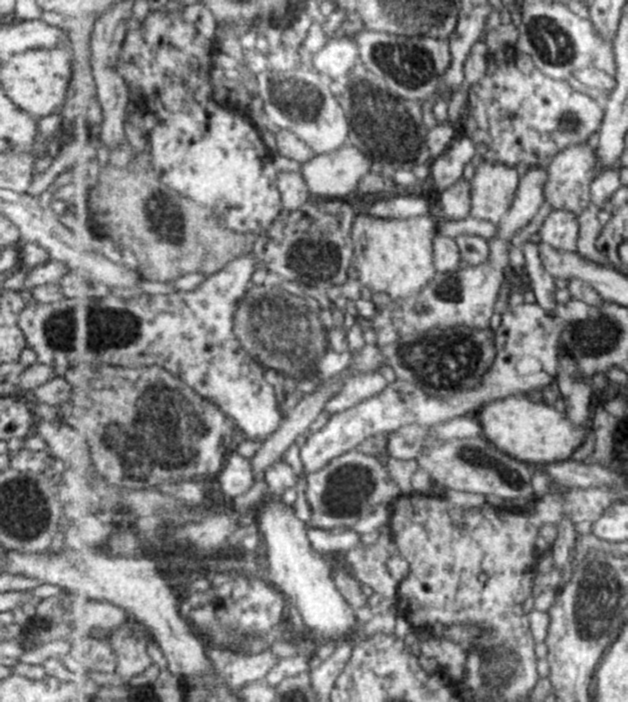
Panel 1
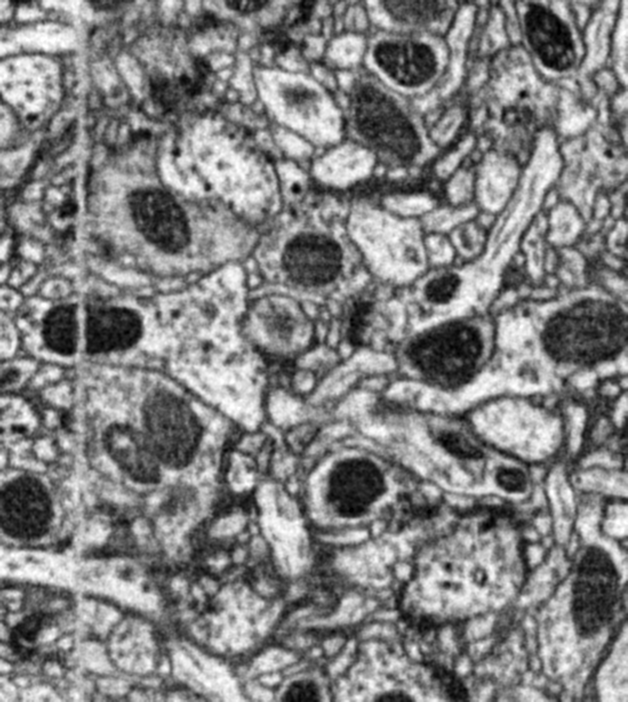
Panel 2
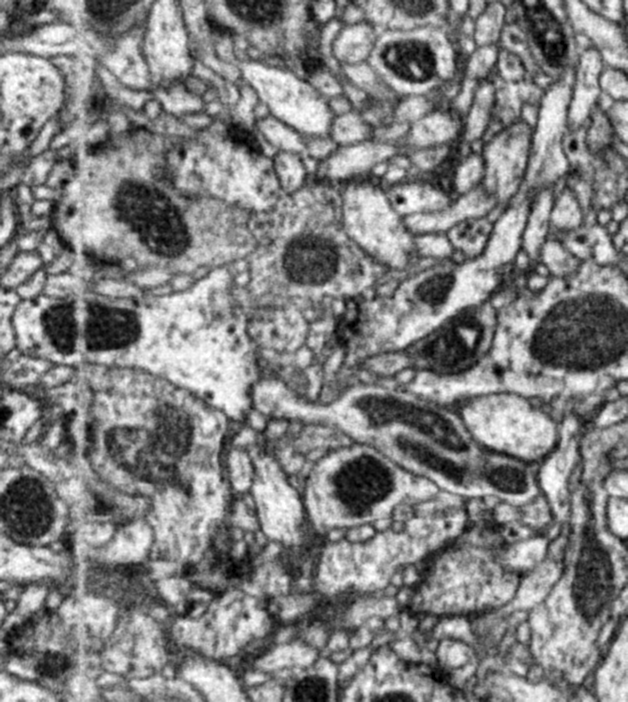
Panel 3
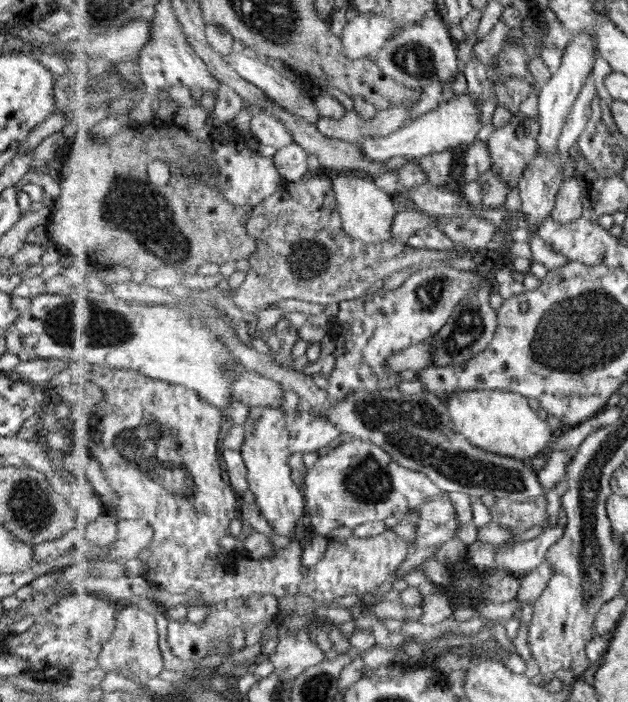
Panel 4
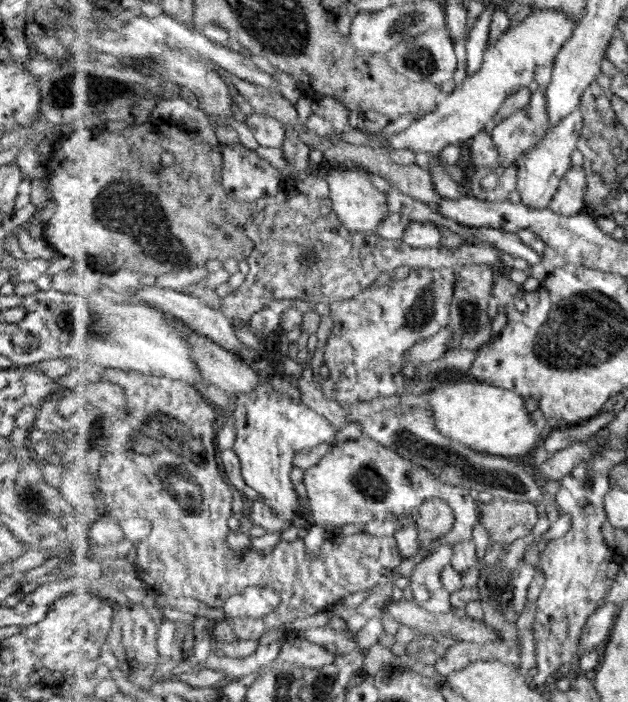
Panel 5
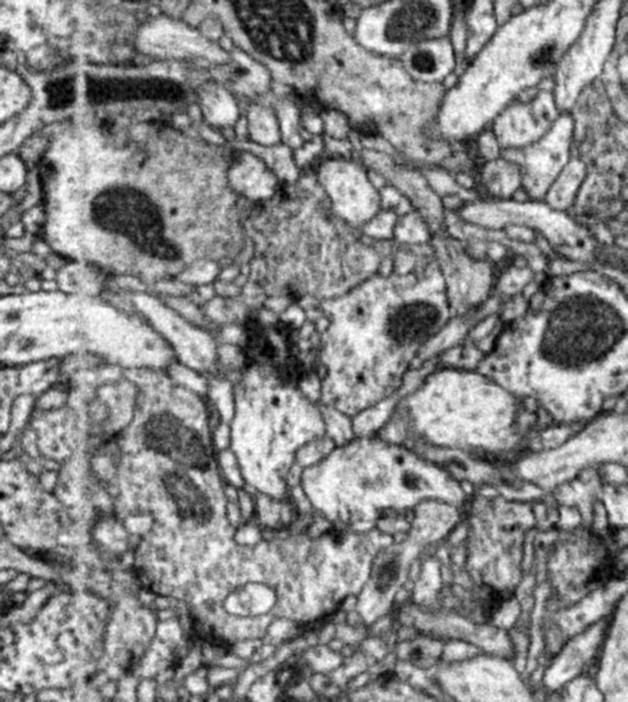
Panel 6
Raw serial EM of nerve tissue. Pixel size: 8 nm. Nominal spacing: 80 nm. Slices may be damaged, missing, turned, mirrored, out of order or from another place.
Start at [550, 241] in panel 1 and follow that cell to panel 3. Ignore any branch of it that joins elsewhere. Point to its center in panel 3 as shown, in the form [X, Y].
[567, 215]

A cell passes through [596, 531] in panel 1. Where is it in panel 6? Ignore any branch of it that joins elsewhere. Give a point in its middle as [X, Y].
[627, 506]

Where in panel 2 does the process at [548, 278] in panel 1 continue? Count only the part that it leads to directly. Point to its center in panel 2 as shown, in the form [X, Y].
[534, 245]

